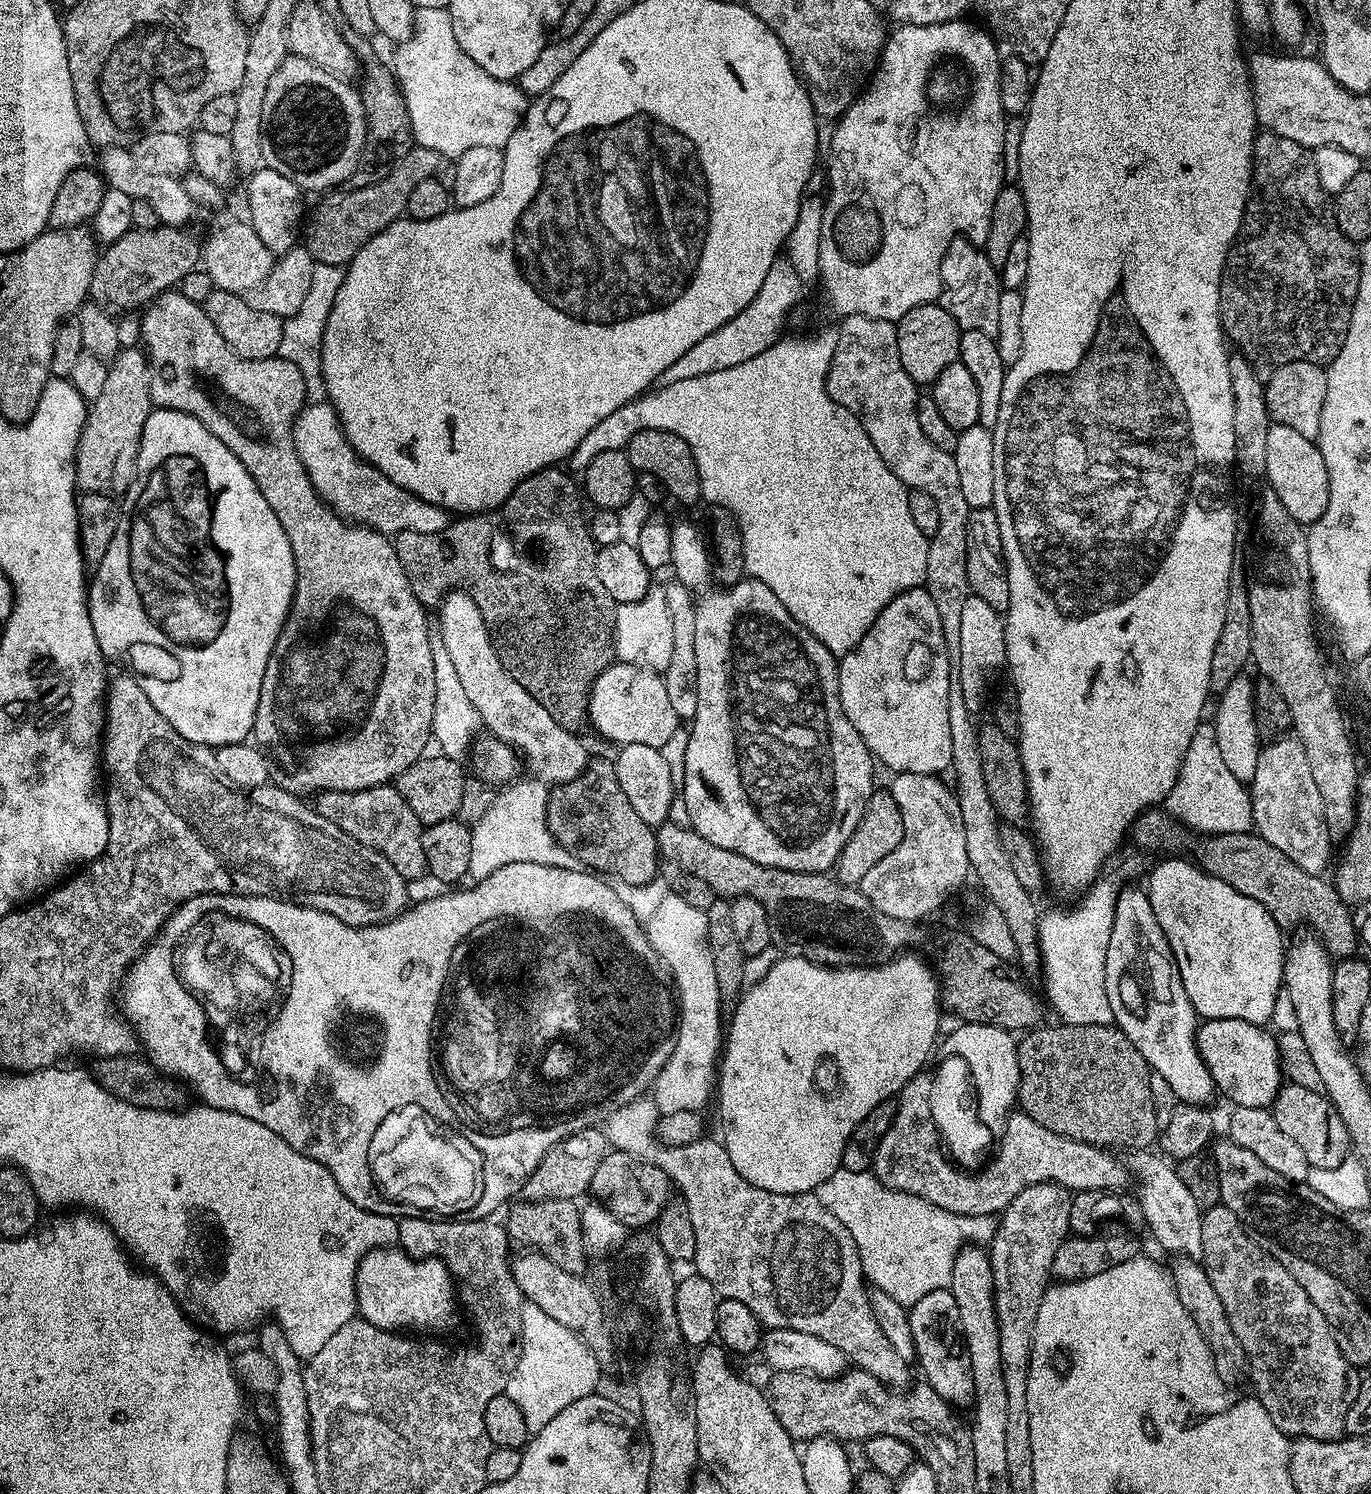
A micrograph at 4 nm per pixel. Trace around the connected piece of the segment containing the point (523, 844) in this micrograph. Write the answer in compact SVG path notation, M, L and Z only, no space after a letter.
M535 778L516 780L503 787L493 801L471 825L471 854L469 877L484 880L510 862L530 862L533 865L554 866L578 870L580 863L550 834L546 822L549 785Z

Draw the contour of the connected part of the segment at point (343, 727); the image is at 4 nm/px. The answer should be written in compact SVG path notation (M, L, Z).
M169 290L160 293L143 309L144 316L139 317L142 348L148 358L150 369L150 398L158 408L169 408L190 414L235 454L246 466L250 478L262 490L262 498L270 502L270 510L278 514L278 522L282 522L282 530L286 530L286 538L290 538L290 550L294 554L294 598L284 623L284 629L278 634L278 642L270 654L270 662L266 662L266 674L262 678L262 694L258 698L256 721L252 727L254 740L268 758L268 775L271 783L279 788L286 789L301 798L311 797L317 792L342 790L366 790L388 786L407 770L415 760L425 755L428 742L433 739L432 719L434 718L434 659L430 652L432 636L428 632L428 616L425 605L414 598L414 590L410 590L410 582L406 578L406 570L402 570L402 562L398 562L396 545L383 532L376 532L351 523L340 516L314 490L298 454L294 450L292 441L292 424L296 415L306 403L304 380L293 362L284 361L278 355L261 360L244 360L233 352L231 346L218 334L214 322L204 313L203 307L196 304L188 296L183 296L180 290Z

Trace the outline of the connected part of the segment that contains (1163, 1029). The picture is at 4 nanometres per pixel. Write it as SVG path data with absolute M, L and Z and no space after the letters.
M1121 887L1116 899L1114 928L1110 930L1110 946L1106 946L1106 998L1110 998L1116 1027L1134 1042L1148 1067L1166 1078L1177 1101L1207 1105L1216 1084L1196 1045L1198 1017L1186 998L1176 959L1143 887Z

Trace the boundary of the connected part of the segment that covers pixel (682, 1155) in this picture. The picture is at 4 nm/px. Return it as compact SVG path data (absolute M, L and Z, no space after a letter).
M655 1099L632 1100L606 1117L606 1135L615 1151L658 1166L675 1189L677 1186L680 1190L694 1226L697 1247L695 1271L714 1285L723 1299L737 1300L750 1306L765 1329L785 1328L814 1334L814 1338L822 1338L822 1342L838 1346L849 1362L870 1373L881 1385L893 1390L907 1389L909 1361L900 1356L890 1342L886 1342L886 1334L882 1334L882 1326L878 1326L866 1287L864 1267L846 1226L842 1226L842 1222L838 1222L838 1218L834 1218L834 1214L830 1214L830 1210L826 1210L813 1193L774 1194L746 1182L746 1178L734 1170L728 1151L719 1139L705 1138L690 1142L690 1146L666 1146L656 1137L657 1119Z

